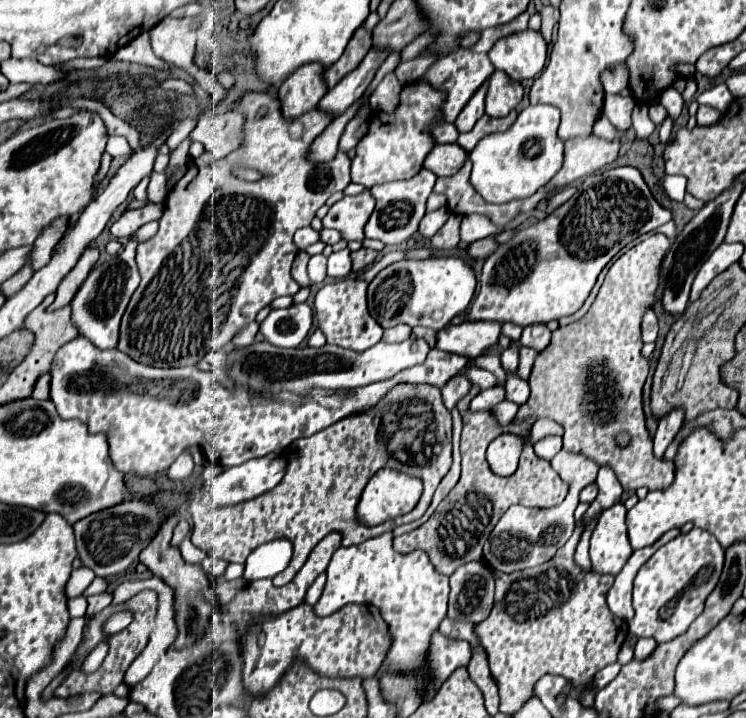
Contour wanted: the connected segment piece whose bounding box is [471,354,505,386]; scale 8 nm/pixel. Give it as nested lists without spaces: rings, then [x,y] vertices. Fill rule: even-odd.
[[[487,354],[487,356],[473,358],[471,364],[477,366],[477,368],[483,368],[483,370],[493,372],[497,376],[497,380],[499,380],[499,386],[505,384],[505,370],[501,368],[501,362],[499,362],[499,356],[497,354]]]

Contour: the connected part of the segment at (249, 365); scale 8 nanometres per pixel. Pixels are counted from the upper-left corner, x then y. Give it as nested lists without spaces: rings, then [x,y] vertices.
[[[407,338],[399,344],[379,342],[363,352],[345,350],[339,346],[325,344],[323,348],[277,348],[269,342],[253,342],[247,348],[235,348],[229,354],[231,358],[231,378],[237,384],[245,384],[257,392],[309,392],[313,386],[325,390],[353,390],[359,386],[367,386],[373,382],[381,382],[393,378],[397,372],[411,368],[415,364],[423,364],[427,358],[429,346],[423,338]]]

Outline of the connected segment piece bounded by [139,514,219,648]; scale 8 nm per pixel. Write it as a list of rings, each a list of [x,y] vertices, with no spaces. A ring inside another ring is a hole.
[[[171,514],[167,516],[167,520],[163,520],[163,524],[159,526],[157,534],[153,536],[151,544],[147,544],[147,548],[143,548],[143,552],[139,554],[139,560],[161,580],[165,580],[173,590],[175,590],[175,602],[177,602],[177,628],[179,628],[179,636],[173,644],[173,648],[187,648],[191,646],[195,640],[199,640],[207,628],[209,616],[211,612],[219,610],[219,604],[209,604],[203,600],[201,592],[209,586],[207,576],[203,574],[199,564],[187,564],[181,554],[179,548],[169,544],[169,536],[173,532],[173,526],[179,522],[179,514]]]

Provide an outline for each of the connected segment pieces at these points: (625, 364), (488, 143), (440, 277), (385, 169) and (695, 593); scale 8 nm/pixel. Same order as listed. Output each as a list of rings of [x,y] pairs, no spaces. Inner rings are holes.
[[[653,234],[645,242],[637,244],[629,252],[625,252],[615,264],[609,268],[605,282],[589,308],[589,312],[563,328],[557,328],[553,332],[551,344],[547,350],[539,352],[535,360],[535,384],[533,378],[529,378],[531,396],[527,404],[519,407],[516,414],[517,420],[525,420],[531,416],[537,418],[551,418],[559,422],[565,428],[565,450],[583,454],[591,460],[595,460],[599,466],[611,466],[625,490],[637,490],[639,486],[647,486],[649,490],[661,490],[667,488],[673,482],[673,462],[665,458],[653,456],[653,444],[649,430],[645,426],[645,414],[643,414],[643,384],[649,374],[649,362],[643,358],[641,348],[641,320],[643,314],[653,306],[655,292],[659,286],[659,270],[661,262],[669,250],[671,242],[663,234]],[[627,430],[631,436],[631,446],[619,448],[615,444],[615,434]]]
[[[527,106],[509,130],[485,136],[469,154],[473,162],[471,184],[483,196],[483,200],[491,204],[503,204],[533,196],[539,188],[543,188],[563,164],[563,142],[559,142],[557,128],[557,108]]]
[[[427,258],[401,260],[381,270],[369,284],[367,302],[369,314],[383,326],[397,324],[427,326],[433,330],[445,328],[455,316],[463,314],[475,294],[477,278],[473,268],[461,258]]]
[[[415,82],[403,88],[401,102],[393,114],[377,112],[375,128],[369,128],[357,144],[357,154],[351,160],[351,182],[371,188],[375,184],[415,176],[421,170],[425,156],[435,146],[431,138],[431,124],[439,122],[439,104],[443,102],[443,96],[443,92],[433,90],[427,82]]]
[[[693,528],[687,534],[679,534],[665,546],[661,546],[637,572],[633,582],[633,610],[635,616],[629,622],[633,636],[655,638],[659,644],[681,636],[689,624],[703,612],[705,598],[717,586],[723,568],[723,548],[717,538],[705,530]]]

